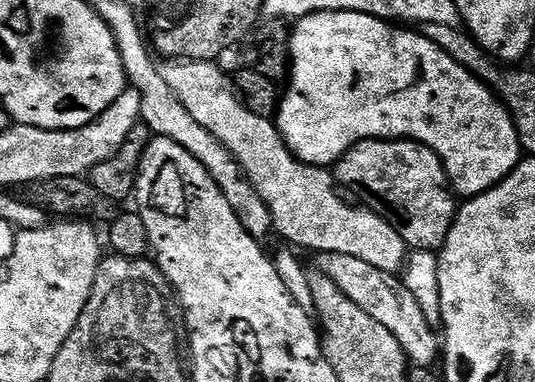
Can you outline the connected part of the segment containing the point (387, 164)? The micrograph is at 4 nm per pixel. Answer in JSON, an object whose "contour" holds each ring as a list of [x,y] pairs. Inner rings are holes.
{"contour":[[[407,139],[359,141],[336,162],[334,176],[337,186],[344,188],[345,185],[354,196],[361,197],[356,199],[363,202],[367,208],[388,220],[394,231],[402,235],[409,250],[439,251],[447,243],[452,220],[456,218],[458,201],[449,182],[448,172],[444,170],[444,162],[430,147]]]}

